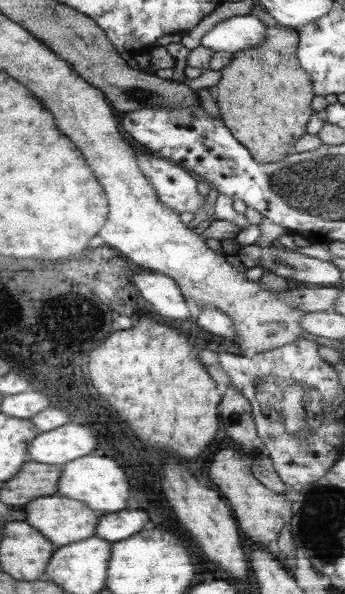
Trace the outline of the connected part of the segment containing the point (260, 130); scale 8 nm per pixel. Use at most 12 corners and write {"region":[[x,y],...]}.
{"region":[[268,27],[216,85],[259,163],[305,135],[316,96],[296,28]]}

